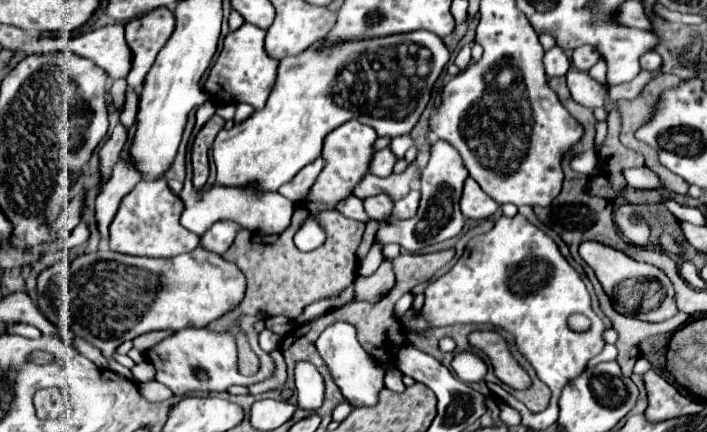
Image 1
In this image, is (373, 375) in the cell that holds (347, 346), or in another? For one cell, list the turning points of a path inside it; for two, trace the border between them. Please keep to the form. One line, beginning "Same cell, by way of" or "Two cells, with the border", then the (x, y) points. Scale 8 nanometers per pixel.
Same cell, by way of (356, 363)

